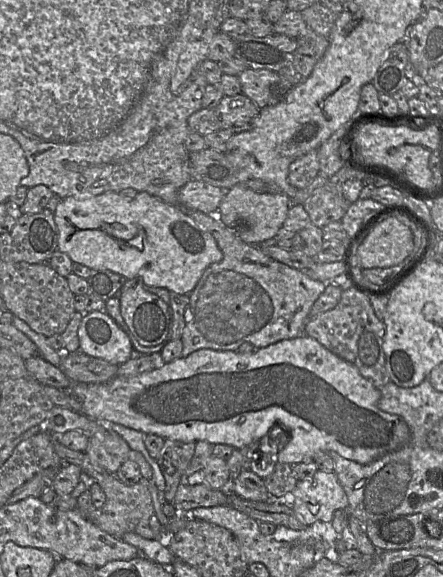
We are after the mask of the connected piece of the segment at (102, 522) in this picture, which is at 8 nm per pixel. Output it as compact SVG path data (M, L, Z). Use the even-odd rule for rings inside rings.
M108 475L98 478L96 483L102 488L106 501L99 510L81 513L88 521L106 533L120 539L125 533L134 532L137 526L149 526L149 519L154 514L154 509L146 481L141 478L137 484L126 485L119 481L115 475Z

